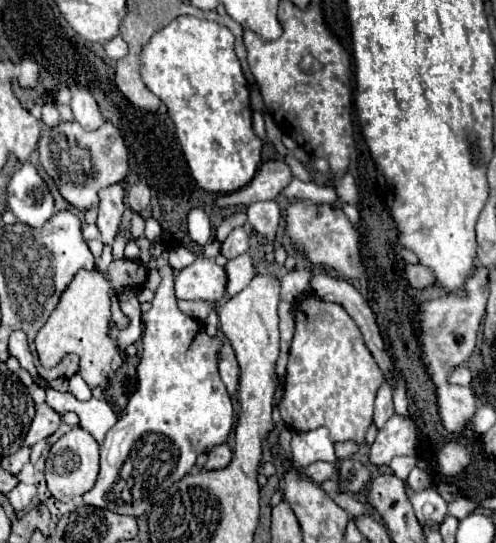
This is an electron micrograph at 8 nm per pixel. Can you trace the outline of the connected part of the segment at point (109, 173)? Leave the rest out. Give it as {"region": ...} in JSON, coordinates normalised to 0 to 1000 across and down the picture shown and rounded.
{"region":[[[155,223],[119,227],[111,238],[95,238],[79,256],[79,289],[87,311],[111,330],[123,359],[163,389],[196,381],[196,352],[248,333],[260,308],[260,285],[248,252],[220,223],[196,241],[171,241],[163,230],[155,230]]]}

